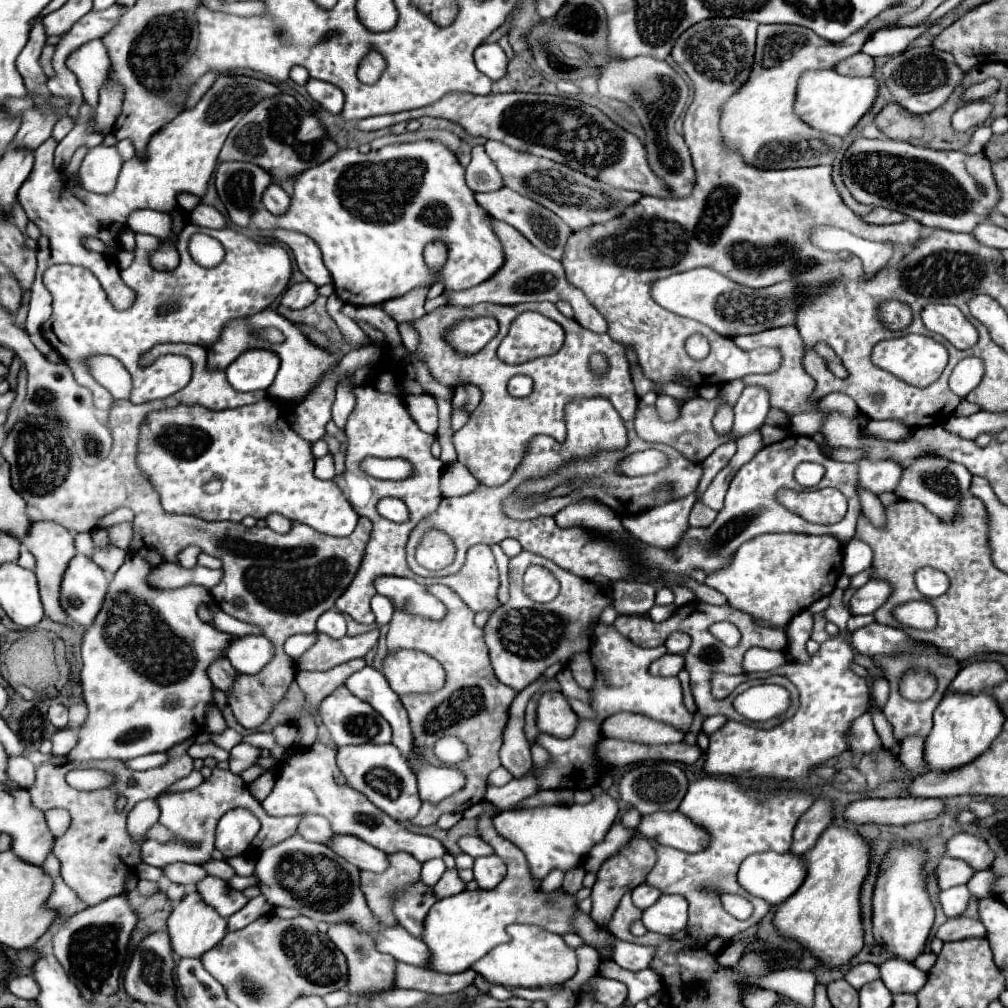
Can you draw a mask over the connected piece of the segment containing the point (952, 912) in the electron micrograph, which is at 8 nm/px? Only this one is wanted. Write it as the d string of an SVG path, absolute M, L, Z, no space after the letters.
M966 885L952 887L952 889L946 889L940 893L940 901L942 901L946 917L956 917L956 915L964 913L970 899L972 899L972 893L968 891Z

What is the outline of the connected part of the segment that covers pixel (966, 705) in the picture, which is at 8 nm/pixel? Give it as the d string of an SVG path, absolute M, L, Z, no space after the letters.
M990 693L946 695L934 711L934 727L930 735L924 737L924 763L928 773L954 771L958 767L964 767L966 763L972 763L1000 735L1002 725L1004 715L998 709L998 703L994 703L994 697Z

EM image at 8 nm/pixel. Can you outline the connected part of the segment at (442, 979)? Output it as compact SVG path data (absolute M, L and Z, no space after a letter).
M400 963L396 969L396 985L402 989L418 989L432 995L448 995L466 989L476 979L476 971L466 969L462 973L442 975L426 967L414 967Z

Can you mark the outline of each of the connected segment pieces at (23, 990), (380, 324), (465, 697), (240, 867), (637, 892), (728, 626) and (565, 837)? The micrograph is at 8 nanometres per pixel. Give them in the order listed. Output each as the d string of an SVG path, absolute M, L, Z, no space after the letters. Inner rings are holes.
M30 975L26 977L16 977L10 981L8 989L22 999L36 999L38 997L38 983L34 983L34 979Z
M346 305L342 309L346 315L350 317L356 317L360 321L368 321L370 325L374 325L378 331L382 331L386 335L386 341L388 341L388 347L398 347L402 343L400 339L400 333L398 333L398 323L388 317L380 305L370 305L370 307L352 307L352 305Z
M432 585L428 587L432 595L436 595L448 609L448 615L442 621L428 621L420 619L416 615L406 615L402 611L394 611L392 621L390 621L390 631L386 637L388 649L398 651L398 649L416 649L422 653L428 653L436 661L440 661L446 669L448 677L448 691L440 691L434 695L408 695L402 699L408 717L410 717L410 729L414 737L414 757L418 761L424 759L424 763L432 765L444 765L438 761L432 753L434 739L444 737L444 735L454 735L458 737L464 745L468 745L468 757L466 761L460 761L456 767L466 775L466 785L460 789L454 799L444 799L438 803L438 811L420 811L410 823L418 827L428 827L436 823L436 819L442 813L452 813L452 811L464 811L480 801L484 801L484 787L488 775L500 765L498 759L498 749L502 745L502 727L508 721L508 707L512 699L516 697L516 691L506 687L504 683L498 681L498 677L492 671L490 657L488 657L488 647L484 643L484 633L474 625L474 613L462 603L462 599L450 591L444 585ZM478 689L478 691L472 691ZM420 699L420 705L418 705ZM446 705L446 709L442 709Z
M246 855L232 857L232 859L228 859L228 863L236 869L236 875L248 877L248 875L252 875L252 873L256 871L256 859L250 859L250 857L246 857Z
M642 883L638 885L634 891L632 891L632 901L638 909L646 909L650 905L654 905L658 901L658 897L662 895L662 891L658 891L656 887L648 885L648 883Z
M728 621L714 623L714 625L710 627L710 633L712 633L714 637L718 637L718 639L720 639L724 645L728 645L728 647L736 646L741 638L741 634L736 625L732 625L732 623L728 623Z
M592 791L592 801L586 805L542 805L520 811L502 811L494 815L494 827L524 851L534 879L542 881L556 867L568 871L584 863L584 857L590 853L594 843L600 843L612 827L616 813L618 805L614 799L604 795L604 791Z

